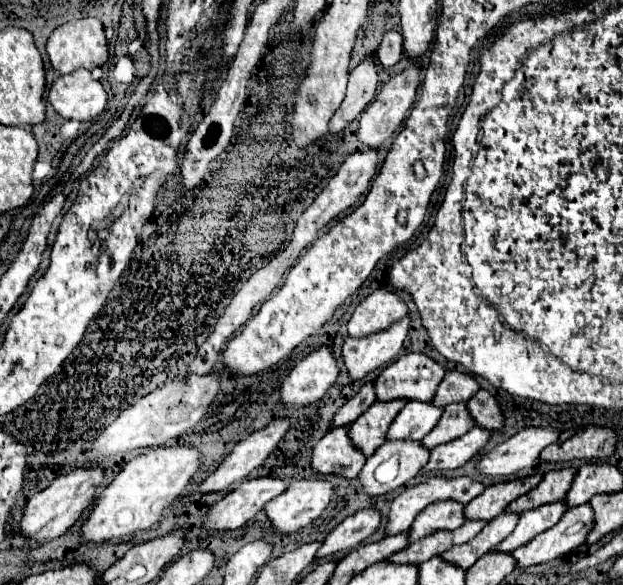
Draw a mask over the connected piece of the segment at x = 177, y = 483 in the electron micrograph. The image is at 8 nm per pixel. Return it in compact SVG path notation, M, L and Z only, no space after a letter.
M194 447L146 449L142 455L126 463L114 481L104 491L100 491L82 523L82 543L88 545L122 539L152 527L160 519L162 511L186 489L198 469L198 463L198 449Z

